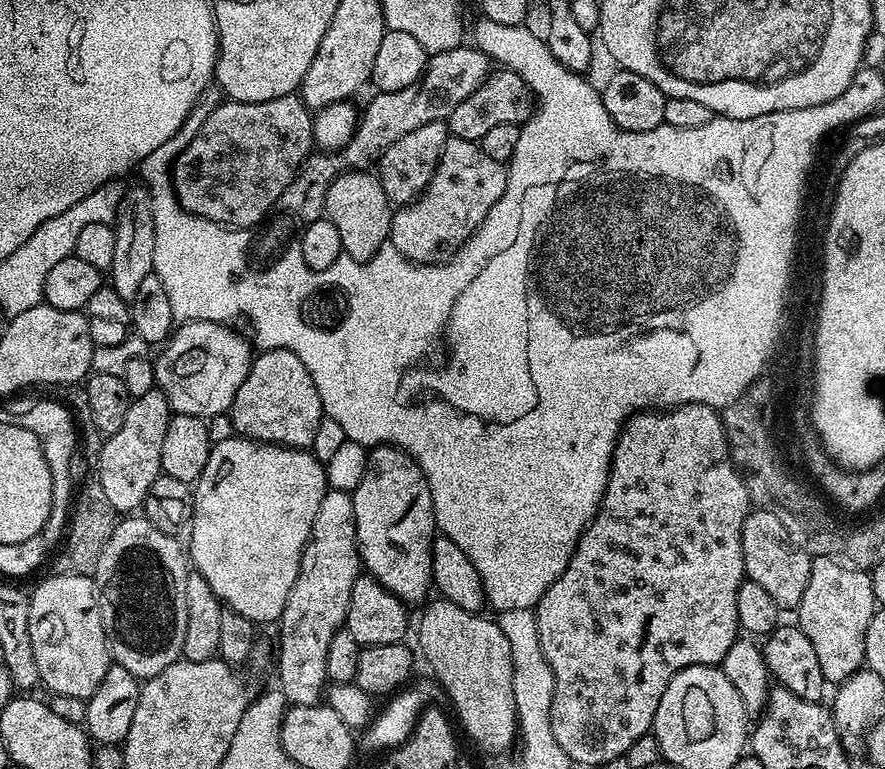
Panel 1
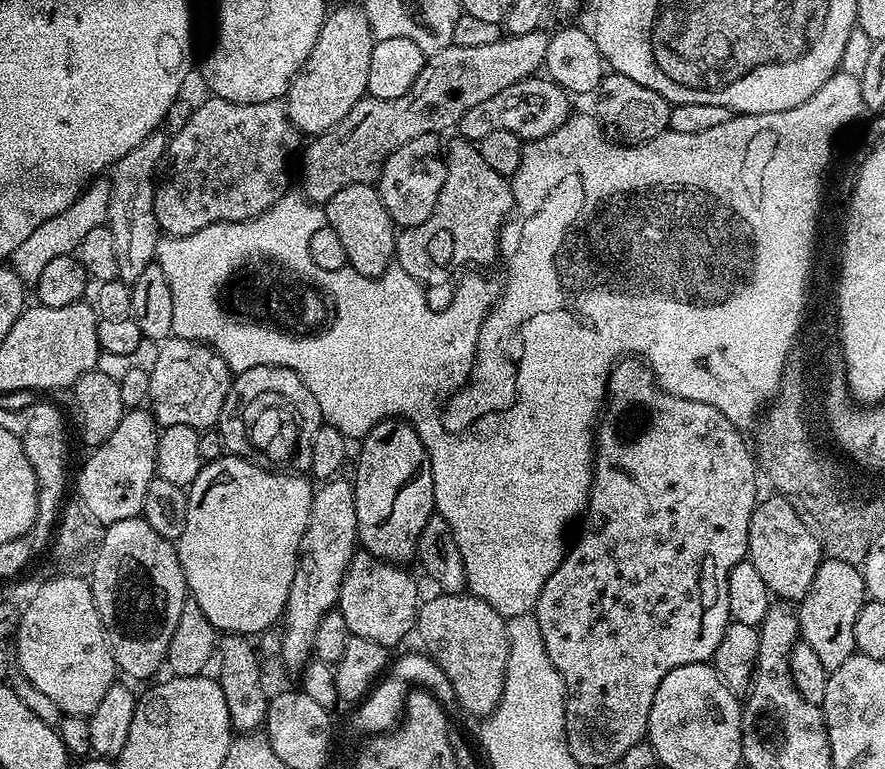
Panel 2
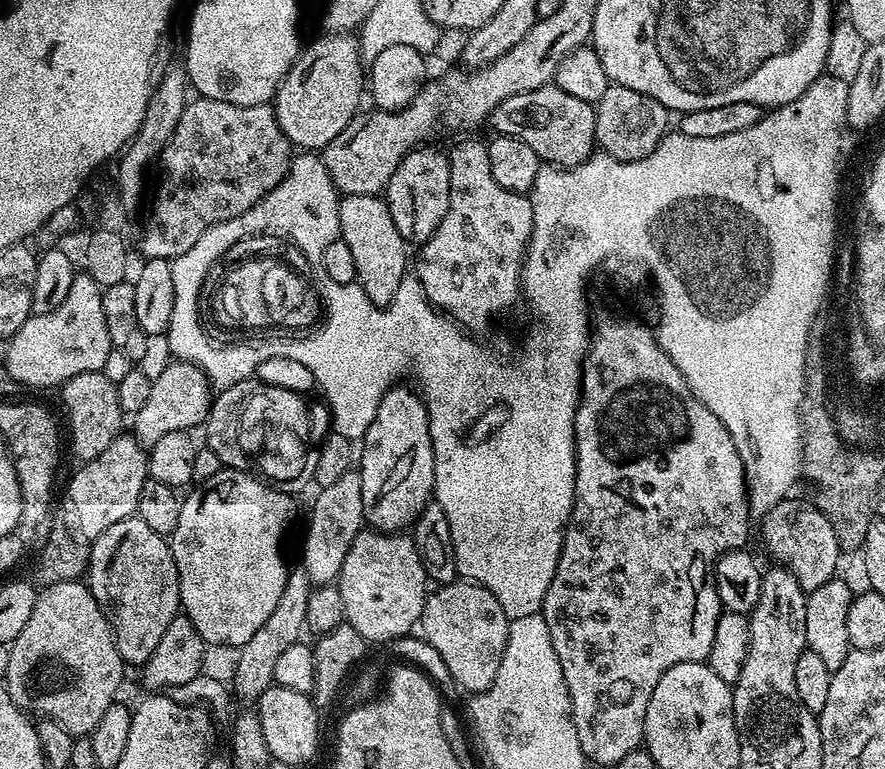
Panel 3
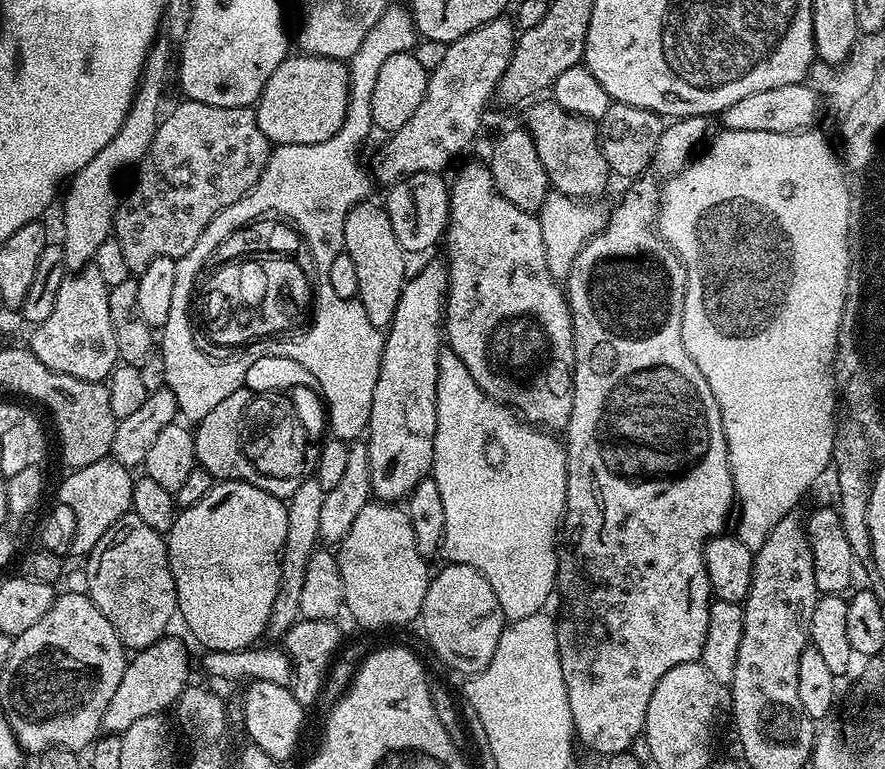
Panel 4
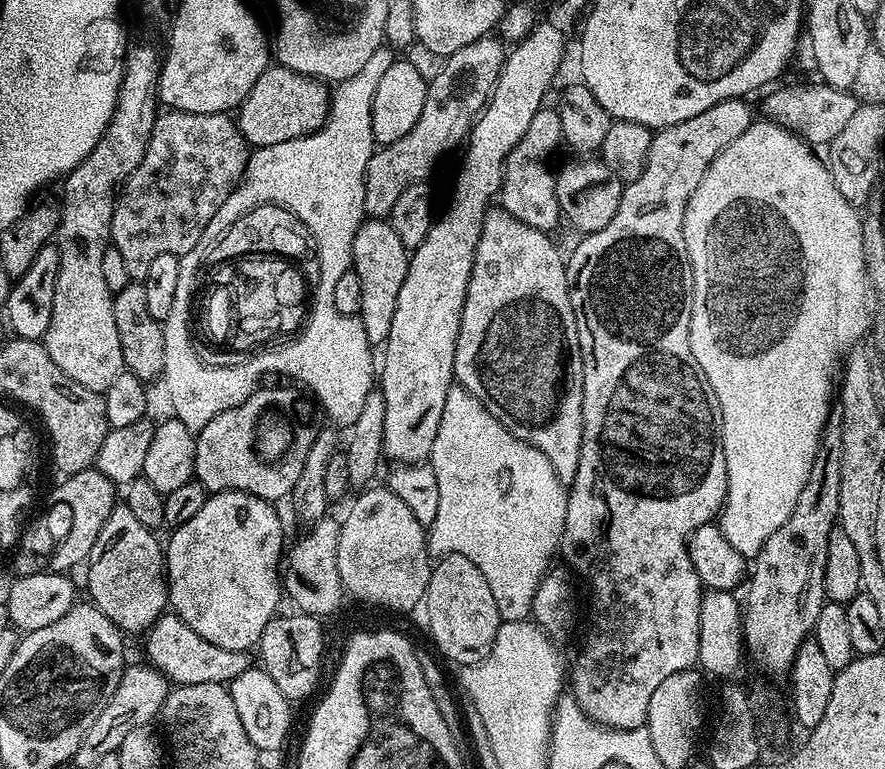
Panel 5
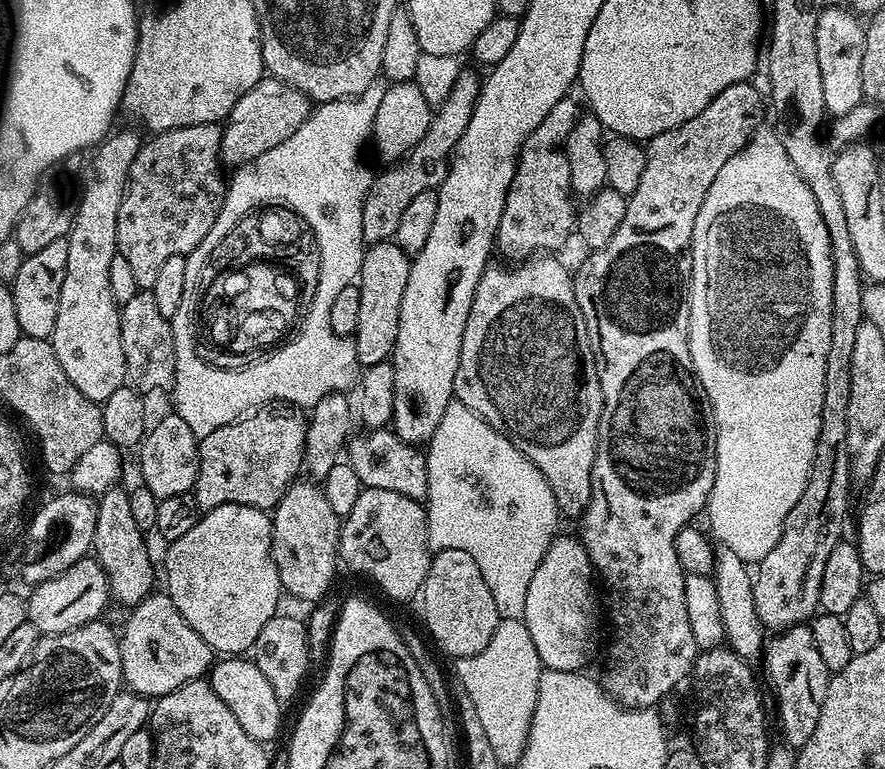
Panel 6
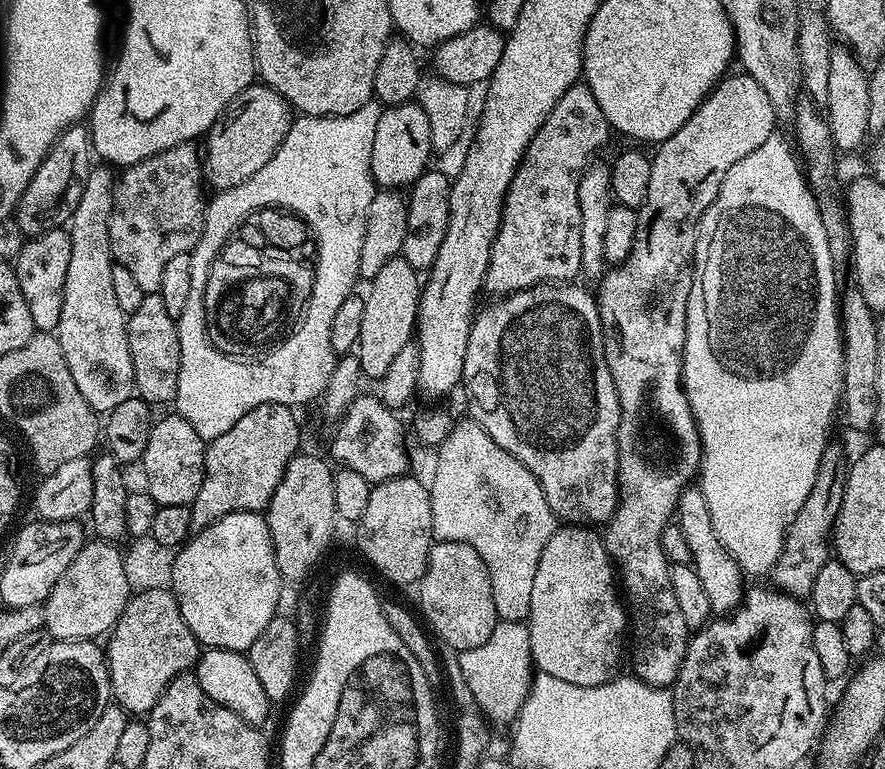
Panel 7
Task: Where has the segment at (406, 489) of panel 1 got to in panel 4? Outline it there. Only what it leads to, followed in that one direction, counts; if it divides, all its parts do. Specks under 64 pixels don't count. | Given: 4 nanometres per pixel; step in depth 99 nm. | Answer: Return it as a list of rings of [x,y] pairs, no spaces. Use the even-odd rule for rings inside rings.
[[[443,263],[428,264],[416,277],[409,279],[405,283],[402,294],[398,298],[398,310],[394,310],[392,323],[386,329],[384,338],[384,353],[380,359],[380,373],[378,382],[374,386],[372,395],[372,409],[368,419],[367,446],[370,464],[370,482],[372,483],[371,495],[380,502],[400,502],[407,497],[408,493],[418,486],[418,482],[429,479],[432,471],[432,459],[434,458],[434,434],[436,433],[436,391],[438,390],[438,362],[442,351],[442,329],[446,319],[446,301],[448,298],[448,270]]]

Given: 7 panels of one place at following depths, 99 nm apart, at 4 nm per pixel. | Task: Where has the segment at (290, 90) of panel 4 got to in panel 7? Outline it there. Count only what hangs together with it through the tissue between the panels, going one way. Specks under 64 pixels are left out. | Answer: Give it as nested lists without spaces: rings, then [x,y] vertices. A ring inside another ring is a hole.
[[[253,82],[246,92],[228,103],[224,115],[208,129],[206,148],[206,184],[209,189],[223,190],[238,186],[241,180],[250,178],[278,150],[280,141],[286,138],[290,123],[290,105],[282,94],[273,92],[263,82]]]

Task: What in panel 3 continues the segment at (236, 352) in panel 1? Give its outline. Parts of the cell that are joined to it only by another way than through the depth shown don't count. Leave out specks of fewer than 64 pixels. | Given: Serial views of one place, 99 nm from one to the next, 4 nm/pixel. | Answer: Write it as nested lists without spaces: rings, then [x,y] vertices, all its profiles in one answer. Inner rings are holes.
[[[170,362],[158,378],[152,380],[150,396],[142,409],[131,417],[131,431],[141,445],[150,446],[162,438],[162,434],[188,432],[192,427],[203,425],[208,417],[208,407],[214,399],[213,389],[204,371],[197,364]]]

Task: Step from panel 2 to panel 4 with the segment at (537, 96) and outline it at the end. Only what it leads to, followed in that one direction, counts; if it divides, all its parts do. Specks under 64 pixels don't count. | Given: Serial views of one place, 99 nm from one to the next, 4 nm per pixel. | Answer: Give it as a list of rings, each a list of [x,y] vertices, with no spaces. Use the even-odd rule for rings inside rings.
[[[545,98],[541,104],[533,103],[528,112],[526,127],[528,133],[534,138],[534,144],[538,150],[538,158],[542,158],[542,166],[548,175],[549,185],[561,196],[573,196],[575,200],[592,202],[595,196],[600,196],[608,188],[610,171],[603,150],[600,148],[598,128],[593,121],[584,116],[575,116],[573,112],[567,112],[562,106],[558,106],[551,99]]]

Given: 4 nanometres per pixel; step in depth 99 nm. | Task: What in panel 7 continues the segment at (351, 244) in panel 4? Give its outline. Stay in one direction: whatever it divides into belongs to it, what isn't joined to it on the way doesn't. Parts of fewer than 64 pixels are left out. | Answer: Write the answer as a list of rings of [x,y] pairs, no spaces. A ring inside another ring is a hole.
[[[398,255],[378,270],[378,274],[367,285],[364,296],[364,313],[362,314],[362,334],[358,345],[361,370],[372,382],[379,381],[394,357],[413,343],[416,331],[416,311],[420,308],[420,290],[422,280],[417,269],[410,266],[403,256]]]

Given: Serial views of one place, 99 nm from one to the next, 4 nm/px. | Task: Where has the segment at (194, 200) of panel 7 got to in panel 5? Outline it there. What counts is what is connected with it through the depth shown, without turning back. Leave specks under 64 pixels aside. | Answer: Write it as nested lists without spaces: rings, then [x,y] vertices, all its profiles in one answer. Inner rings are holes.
[[[164,110],[157,115],[156,121],[154,122],[154,130],[150,134],[148,145],[146,146],[146,154],[142,158],[142,162],[138,162],[138,166],[128,175],[127,180],[124,181],[122,187],[119,189],[116,197],[116,205],[114,206],[114,214],[112,215],[110,244],[111,247],[118,250],[119,254],[122,254],[131,281],[144,281],[146,278],[146,270],[150,270],[150,262],[154,258],[158,258],[158,254],[174,254],[181,257],[186,255],[190,250],[194,250],[196,243],[209,231],[208,227],[211,226],[212,219],[217,219],[217,217],[220,216],[222,202],[226,202],[226,198],[230,198],[230,194],[235,192],[238,185],[243,181],[244,172],[248,168],[249,155],[250,145],[248,139],[240,133],[239,123],[237,123],[229,113],[190,114],[189,112]]]

